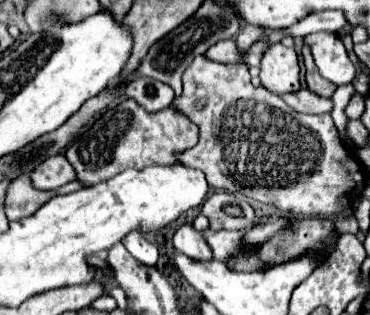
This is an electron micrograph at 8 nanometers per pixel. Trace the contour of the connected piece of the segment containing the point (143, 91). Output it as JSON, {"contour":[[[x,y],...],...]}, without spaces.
{"contour":[[[137,78],[133,80],[127,88],[125,94],[135,100],[141,108],[145,108],[147,112],[159,112],[163,108],[169,108],[175,94],[173,90],[157,80],[151,78]]]}

